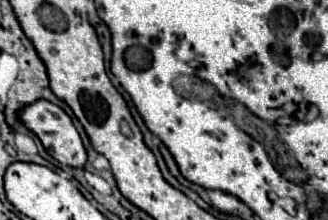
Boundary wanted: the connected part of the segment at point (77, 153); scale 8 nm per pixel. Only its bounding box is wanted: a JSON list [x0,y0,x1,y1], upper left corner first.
[19,99,87,167]

